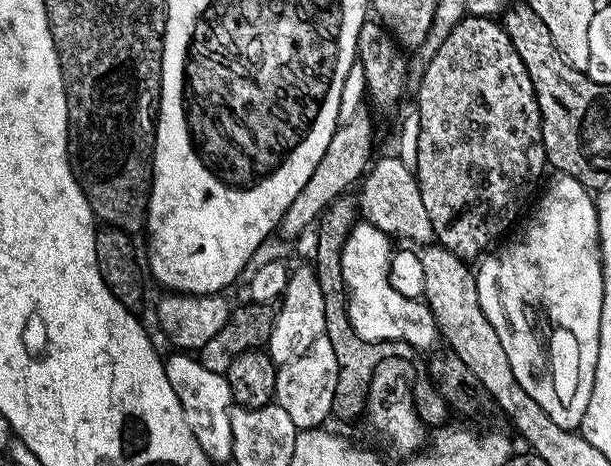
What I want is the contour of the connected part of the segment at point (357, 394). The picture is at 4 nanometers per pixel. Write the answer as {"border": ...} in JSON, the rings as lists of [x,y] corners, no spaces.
{"border":[[[343,195],[334,200],[323,211],[322,216],[316,222],[318,238],[314,241],[314,261],[312,260],[313,271],[318,276],[318,282],[320,283],[320,295],[324,295],[324,323],[326,324],[324,335],[332,343],[332,351],[336,351],[338,378],[336,379],[336,399],[334,400],[333,416],[335,418],[339,417],[342,421],[354,421],[357,417],[359,420],[363,416],[366,407],[366,393],[370,390],[370,380],[378,369],[379,363],[391,360],[393,357],[410,359],[410,356],[415,356],[416,353],[414,346],[406,345],[402,341],[369,341],[368,339],[360,339],[360,335],[356,335],[356,331],[352,327],[348,308],[348,294],[344,283],[344,275],[342,274],[342,248],[348,239],[350,228],[359,220],[359,217],[360,210],[353,196]]]}

